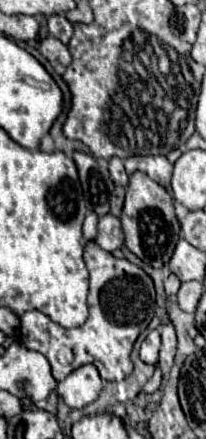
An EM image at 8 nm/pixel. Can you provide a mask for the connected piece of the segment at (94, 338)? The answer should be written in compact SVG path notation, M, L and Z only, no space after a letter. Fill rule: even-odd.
M86 242L84 246L84 262L90 272L90 292L88 292L88 320L80 328L66 330L42 312L32 310L22 314L20 326L20 342L44 354L52 366L52 376L60 382L72 370L84 364L94 364L104 380L124 380L132 372L130 352L132 346L146 328L146 324L154 318L156 308L156 292L152 278L138 268L136 264L128 262L126 258L114 258L110 252L102 250L96 242Z

